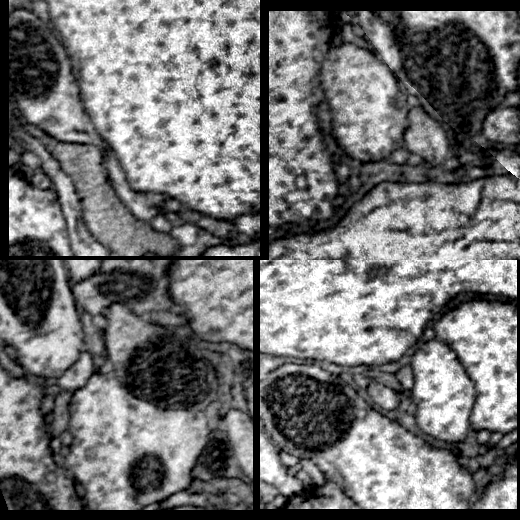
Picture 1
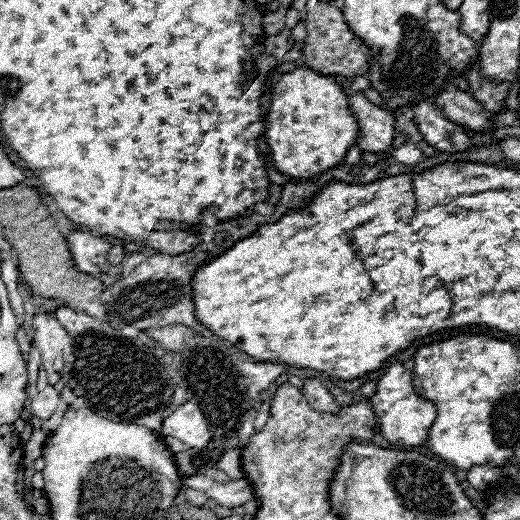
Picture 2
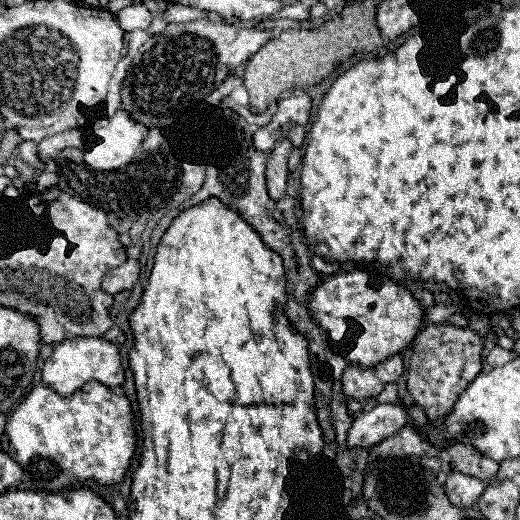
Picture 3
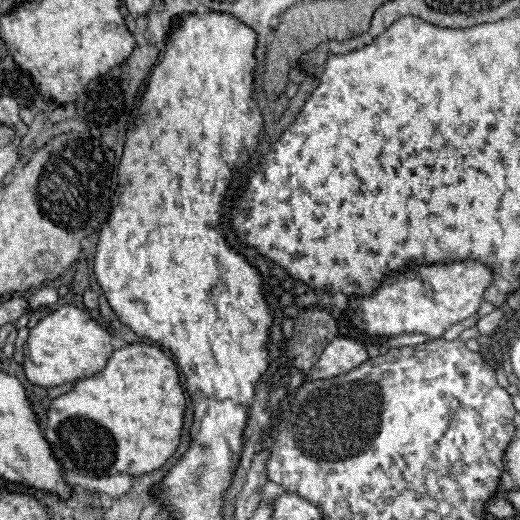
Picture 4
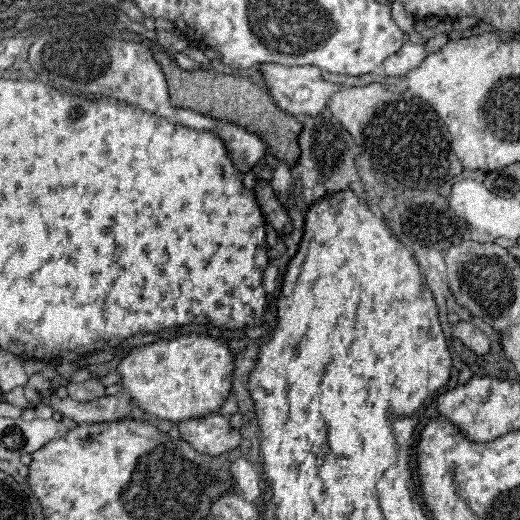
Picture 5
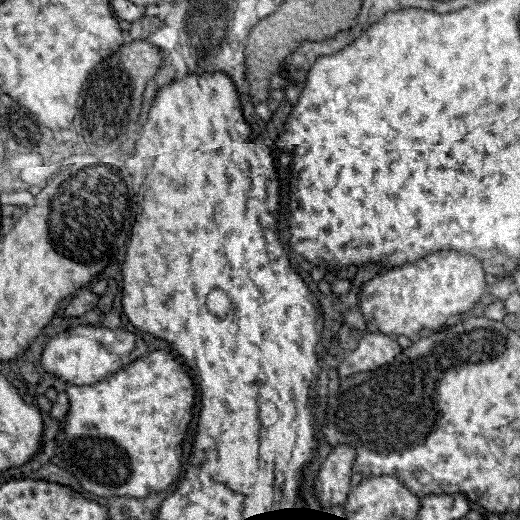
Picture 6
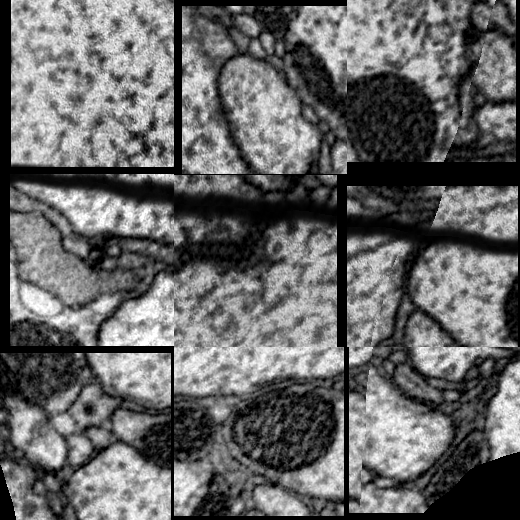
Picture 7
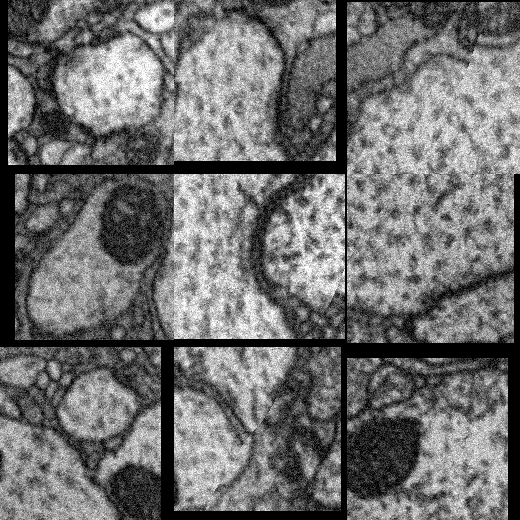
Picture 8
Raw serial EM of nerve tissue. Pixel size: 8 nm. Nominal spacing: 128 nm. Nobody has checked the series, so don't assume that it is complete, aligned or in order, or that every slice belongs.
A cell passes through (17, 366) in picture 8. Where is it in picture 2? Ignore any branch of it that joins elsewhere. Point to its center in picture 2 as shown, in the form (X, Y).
(316, 393)

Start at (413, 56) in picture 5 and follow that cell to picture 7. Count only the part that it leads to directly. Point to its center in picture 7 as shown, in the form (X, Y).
(80, 449)

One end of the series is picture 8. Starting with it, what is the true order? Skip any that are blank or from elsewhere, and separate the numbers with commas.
8, 4, 7, 6, 1, 5, 2, 3

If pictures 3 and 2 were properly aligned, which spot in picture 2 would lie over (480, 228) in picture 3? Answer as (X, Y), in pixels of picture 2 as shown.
(187, 58)

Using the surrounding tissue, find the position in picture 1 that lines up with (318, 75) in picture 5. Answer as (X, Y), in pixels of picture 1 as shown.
(74, 289)

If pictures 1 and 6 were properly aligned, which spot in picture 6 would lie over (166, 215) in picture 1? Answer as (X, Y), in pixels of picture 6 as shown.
(279, 89)

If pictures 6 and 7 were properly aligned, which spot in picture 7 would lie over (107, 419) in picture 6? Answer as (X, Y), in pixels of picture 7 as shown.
(492, 330)

